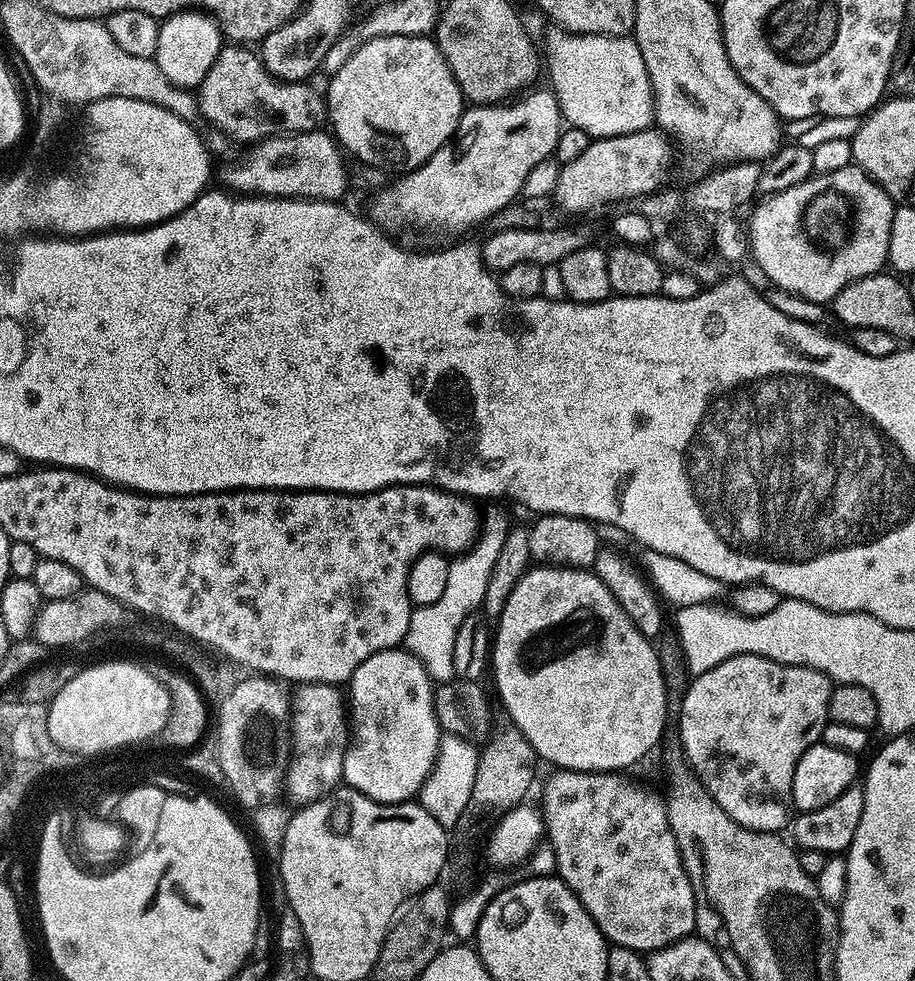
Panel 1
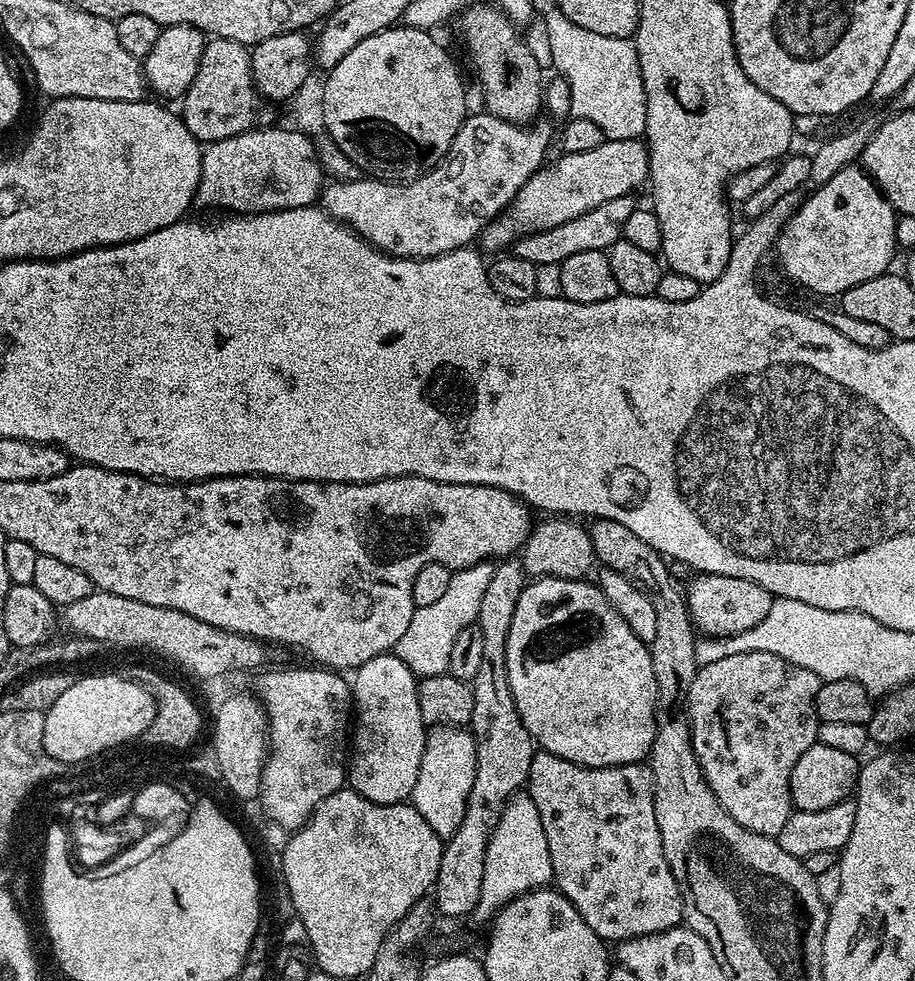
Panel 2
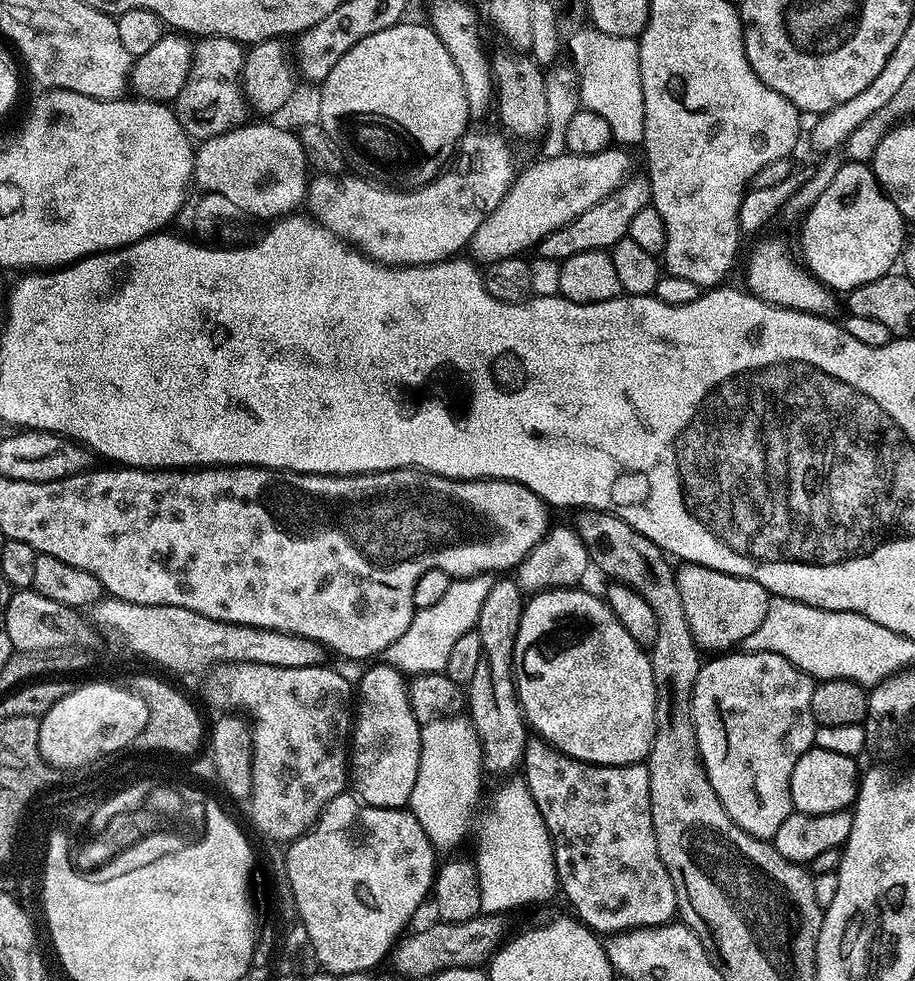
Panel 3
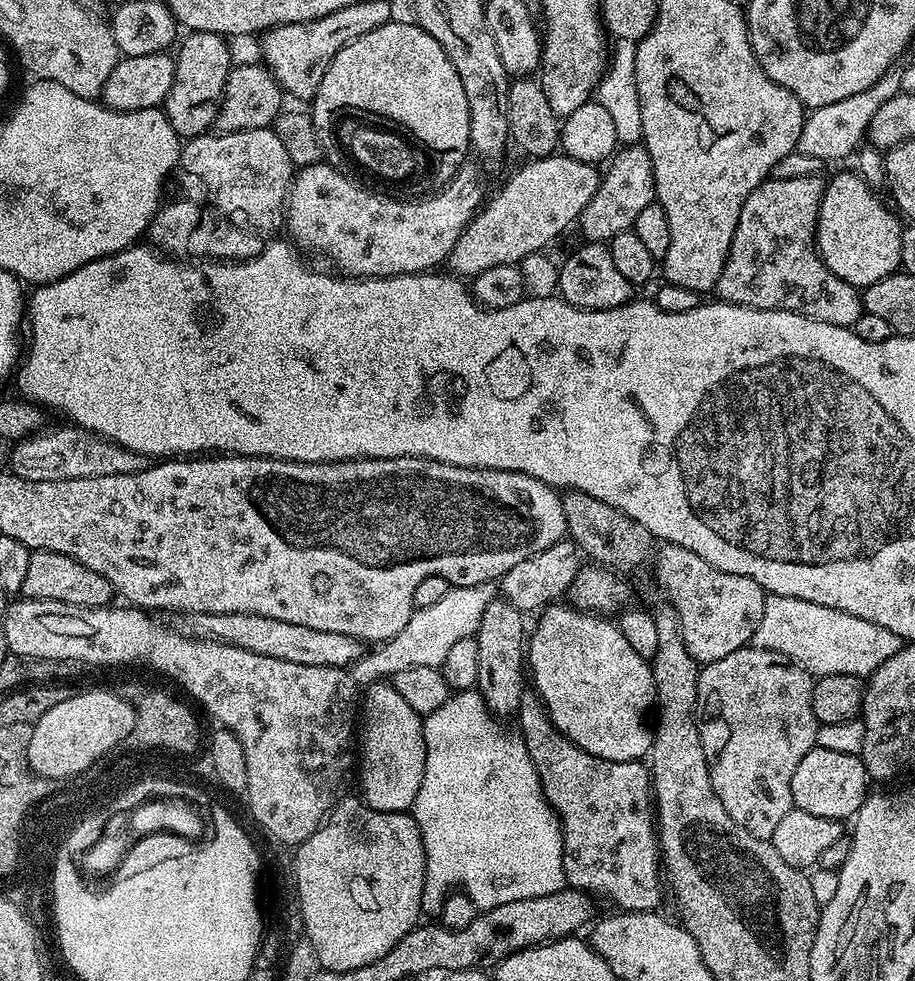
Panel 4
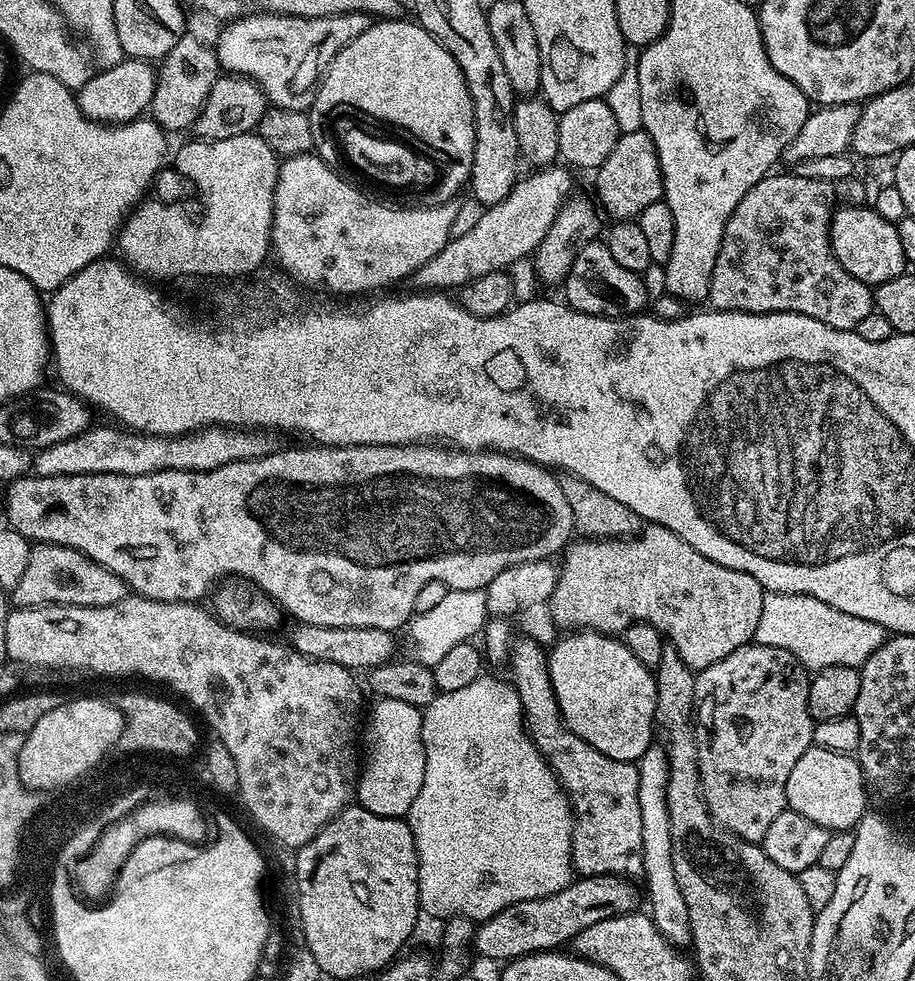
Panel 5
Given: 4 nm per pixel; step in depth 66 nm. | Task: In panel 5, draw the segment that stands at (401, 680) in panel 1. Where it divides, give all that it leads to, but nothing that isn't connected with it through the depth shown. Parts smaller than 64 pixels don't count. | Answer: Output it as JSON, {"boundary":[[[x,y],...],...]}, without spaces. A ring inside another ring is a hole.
{"boundary":[[[398,698],[377,699],[375,703],[372,713],[369,716],[367,713],[366,727],[362,732],[362,767],[358,772],[354,796],[361,808],[374,814],[404,818],[410,806],[414,806],[414,798],[418,798],[422,790],[422,778],[426,774],[426,750],[422,742],[424,718],[419,707],[400,702]]]}

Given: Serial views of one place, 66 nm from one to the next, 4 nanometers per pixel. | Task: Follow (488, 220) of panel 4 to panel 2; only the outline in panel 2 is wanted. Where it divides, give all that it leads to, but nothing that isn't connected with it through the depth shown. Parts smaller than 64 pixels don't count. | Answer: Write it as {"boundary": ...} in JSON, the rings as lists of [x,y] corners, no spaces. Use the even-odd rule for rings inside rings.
{"boundary":[[[643,139],[639,140],[605,140],[602,146],[594,146],[594,150],[585,150],[582,154],[560,154],[551,164],[545,163],[525,182],[513,197],[510,210],[496,217],[491,224],[485,226],[478,237],[478,244],[485,253],[500,254],[507,246],[515,245],[522,236],[532,232],[544,232],[547,228],[562,226],[562,222],[570,222],[590,210],[594,206],[602,206],[602,202],[610,202],[610,198],[620,198],[635,193],[636,187],[642,185],[648,178],[648,146]]]}

